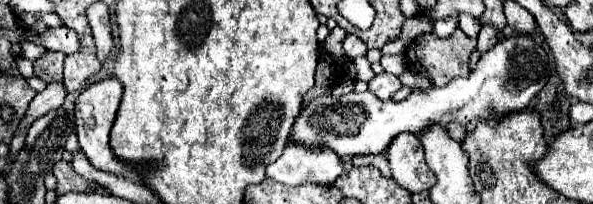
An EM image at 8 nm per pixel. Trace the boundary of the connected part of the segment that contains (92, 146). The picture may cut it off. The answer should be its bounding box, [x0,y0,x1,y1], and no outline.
[74,77,150,177]

